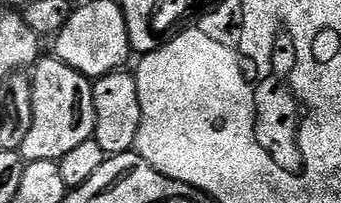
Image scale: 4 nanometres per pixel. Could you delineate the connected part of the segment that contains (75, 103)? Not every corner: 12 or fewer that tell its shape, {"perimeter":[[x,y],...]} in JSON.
{"perimeter":[[56,56],[31,71],[18,151],[54,162],[95,135],[93,83]]}

